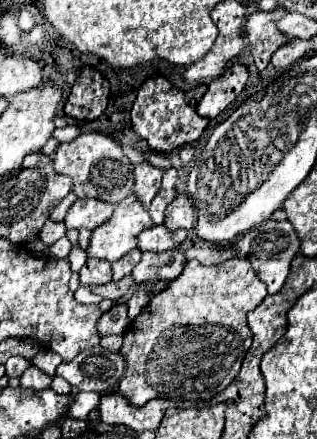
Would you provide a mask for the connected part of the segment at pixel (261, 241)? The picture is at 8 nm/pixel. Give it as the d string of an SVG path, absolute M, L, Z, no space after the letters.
M268 219L268 221L260 223L260 227L254 227L252 231L242 235L242 239L238 239L232 247L226 247L226 249L222 249L222 247L218 247L218 249L216 247L188 249L184 255L186 255L186 259L196 259L206 267L220 265L226 259L230 259L232 255L246 257L252 263L252 269L256 271L256 275L266 283L268 293L278 293L282 289L286 277L288 277L290 261L294 259L298 249L300 249L300 239L298 239L294 227L290 225L290 221L272 221L272 219Z

